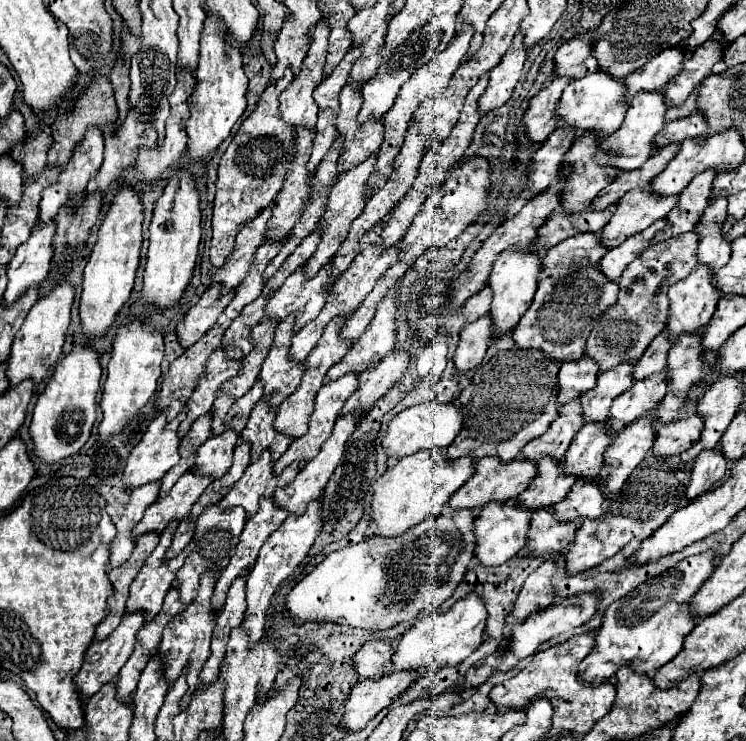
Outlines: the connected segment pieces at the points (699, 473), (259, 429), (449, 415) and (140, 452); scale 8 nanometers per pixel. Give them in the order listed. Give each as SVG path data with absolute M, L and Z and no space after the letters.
M718 449L702 451L694 459L692 479L690 479L690 485L686 489L686 497L696 499L698 495L710 491L714 487L714 483L724 479L726 469L728 469L728 461L722 455L722 451L718 451Z
M268 397L260 399L258 405L252 409L248 425L242 431L242 439L250 441L252 461L258 459L258 455L266 447L272 447L274 461L278 461L284 455L284 451L290 447L292 437L276 431L274 429L274 419L276 419L276 407L270 403Z
M426 401L420 405L412 405L404 411L400 411L394 419L390 419L388 423L388 433L386 439L382 441L388 457L406 457L412 455L414 451L420 449L432 449L432 451L444 451L454 437L458 435L458 431L462 429L462 409L458 407L458 403L434 403L434 401Z
M186 409L174 419L174 421L166 421L166 413L158 413L158 417L148 425L142 441L132 449L130 457L128 457L128 463L126 463L126 469L124 469L124 483L132 489L132 487L138 487L138 485L144 485L144 483L152 483L152 481L158 481L164 477L164 473L174 467L178 461L180 461L180 453L178 453L178 447L180 447L180 437L178 437L178 425L184 421L186 417Z

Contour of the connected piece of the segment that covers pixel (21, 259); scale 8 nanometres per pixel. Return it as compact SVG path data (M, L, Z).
M54 223L36 225L30 239L18 247L14 259L8 263L8 287L4 295L4 307L14 305L30 287L46 279L52 259Z

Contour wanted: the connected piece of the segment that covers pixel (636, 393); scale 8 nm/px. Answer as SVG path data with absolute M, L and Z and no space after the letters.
M668 369L654 373L646 379L638 379L630 391L618 395L612 403L608 425L614 431L620 431L634 419L640 419L646 411L656 407L660 399L666 395L668 387Z

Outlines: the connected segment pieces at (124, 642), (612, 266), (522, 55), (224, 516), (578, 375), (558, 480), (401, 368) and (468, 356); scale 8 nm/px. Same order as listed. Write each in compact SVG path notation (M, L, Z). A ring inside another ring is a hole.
M142 611L128 613L128 615L124 615L122 623L120 623L106 639L102 639L102 641L94 639L94 641L92 641L92 645L90 645L90 647L86 649L86 653L84 653L84 665L82 665L82 669L78 671L76 679L74 679L74 683L78 685L78 691L80 691L80 695L82 695L84 699L88 699L92 693L96 693L104 683L110 683L110 681L116 679L118 671L122 669L122 665L124 665L126 659L130 657L130 651L134 649L134 639L136 639L138 627L142 627L142 623L144 623Z
M666 217L664 219L658 219L656 223L652 223L642 233L632 235L630 239L626 239L624 243L620 243L618 247L608 249L608 253L600 259L600 265L602 265L602 271L606 273L606 277L612 279L612 281L618 281L620 275L622 275L622 271L626 269L626 265L630 261L634 261L644 251L644 247L648 247L652 243L654 235L658 231L662 231L666 225L668 225L668 219Z
M516 33L510 51L506 51L500 63L490 71L490 83L482 95L482 113L502 107L512 97L530 49L532 47L524 45L524 35Z
M218 503L214 505L208 505L204 509L204 513L198 517L198 523L196 523L196 547L194 551L186 557L184 565L178 569L176 573L176 581L178 581L178 589L180 589L180 599L182 603L190 603L190 599L194 599L198 595L198 587L200 587L200 577L206 569L214 567L214 569L222 569L226 567L226 563L230 561L236 545L238 545L238 539L240 539L240 533L244 529L244 523L246 523L246 511L244 507L232 507L228 511L220 509Z
M584 355L578 361L562 363L560 373L558 373L558 385L560 385L558 403L564 405L564 403L580 397L582 393L590 391L596 383L598 371L600 371L600 365L590 355Z
M544 457L538 461L538 475L516 497L516 503L522 503L530 509L550 507L568 495L574 481L576 481L574 475L568 475L562 471L562 461Z
M392 349L374 369L362 371L358 377L358 389L346 401L342 413L362 407L362 415L406 373L410 365L410 351L408 349Z
M490 315L480 317L474 323L468 323L460 331L460 343L454 353L454 365L460 373L466 373L480 365L488 347L492 343L492 319Z

